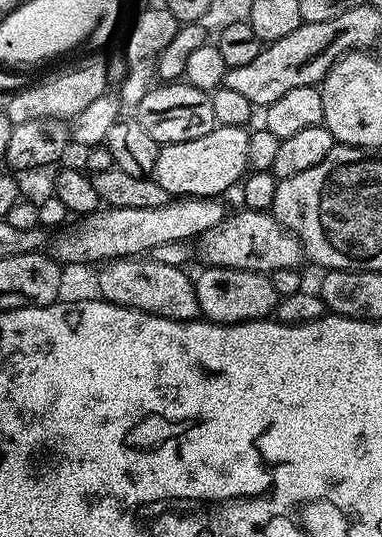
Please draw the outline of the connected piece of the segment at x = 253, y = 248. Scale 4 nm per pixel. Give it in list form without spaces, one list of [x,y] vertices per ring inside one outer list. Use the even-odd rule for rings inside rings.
[[[242,208],[240,212],[230,212],[223,223],[201,234],[199,257],[205,260],[206,266],[242,269],[266,275],[280,269],[297,269],[300,266],[300,261],[303,261],[301,242],[273,218],[272,212],[260,213],[246,208]]]

